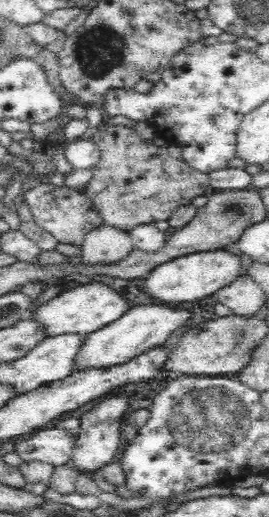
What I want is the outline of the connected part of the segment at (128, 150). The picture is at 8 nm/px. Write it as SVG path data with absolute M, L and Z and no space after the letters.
M102 123L88 137L99 149L100 156L82 193L99 210L104 225L128 233L141 224L168 220L176 208L190 204L194 197L216 192L208 174L198 172L182 158L171 157L166 147L142 139L132 127Z

